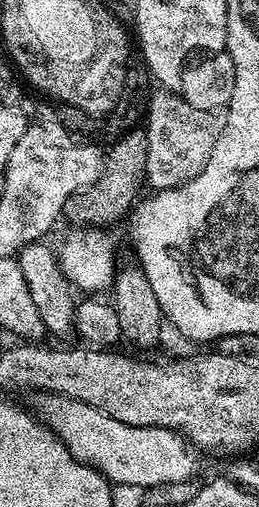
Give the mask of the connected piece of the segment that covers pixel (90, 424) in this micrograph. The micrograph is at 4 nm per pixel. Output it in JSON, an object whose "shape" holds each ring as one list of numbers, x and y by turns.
{"shape":[[39,394,34,398,36,399,34,411,39,419,53,429,57,438,61,438,61,442,65,442,69,454,73,454,73,458,77,458,77,462,97,469,112,484,128,484,147,489,171,483,194,481,198,477,200,449,196,448,180,432,157,426,125,426,125,422,117,422,117,418,109,418,109,414,80,400,71,400,67,396]]}

